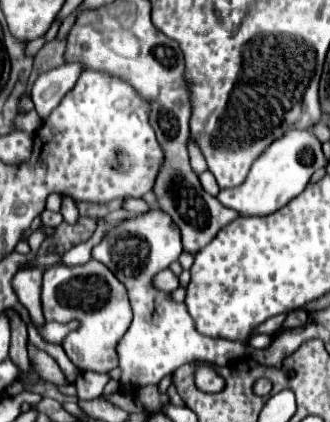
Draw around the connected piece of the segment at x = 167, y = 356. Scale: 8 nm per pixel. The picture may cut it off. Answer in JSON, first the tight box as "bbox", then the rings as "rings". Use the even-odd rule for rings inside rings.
{"bbox":[92,209,244,393],"rings":[[[150,209],[142,215],[136,217],[128,217],[122,223],[118,223],[116,227],[112,227],[102,241],[92,249],[92,257],[98,259],[100,263],[104,263],[128,289],[130,301],[132,301],[132,309],[134,309],[134,321],[130,325],[130,329],[126,331],[126,335],[122,337],[122,341],[118,343],[118,357],[120,357],[120,369],[122,369],[122,389],[126,393],[136,393],[136,389],[144,387],[144,385],[158,385],[158,381],[162,381],[162,377],[174,373],[178,367],[186,365],[186,363],[198,363],[194,369],[194,381],[196,385],[200,385],[200,389],[204,393],[218,393],[224,389],[224,379],[212,369],[212,365],[216,367],[224,367],[230,361],[236,361],[244,355],[244,341],[230,341],[230,339],[212,339],[206,335],[200,335],[194,325],[190,323],[190,315],[186,313],[184,307],[178,307],[178,303],[174,303],[170,299],[170,295],[156,291],[152,287],[152,277],[166,269],[172,261],[176,261],[182,253],[182,243],[180,243],[180,229],[178,225],[170,219],[168,213],[160,211],[160,209]]]}

